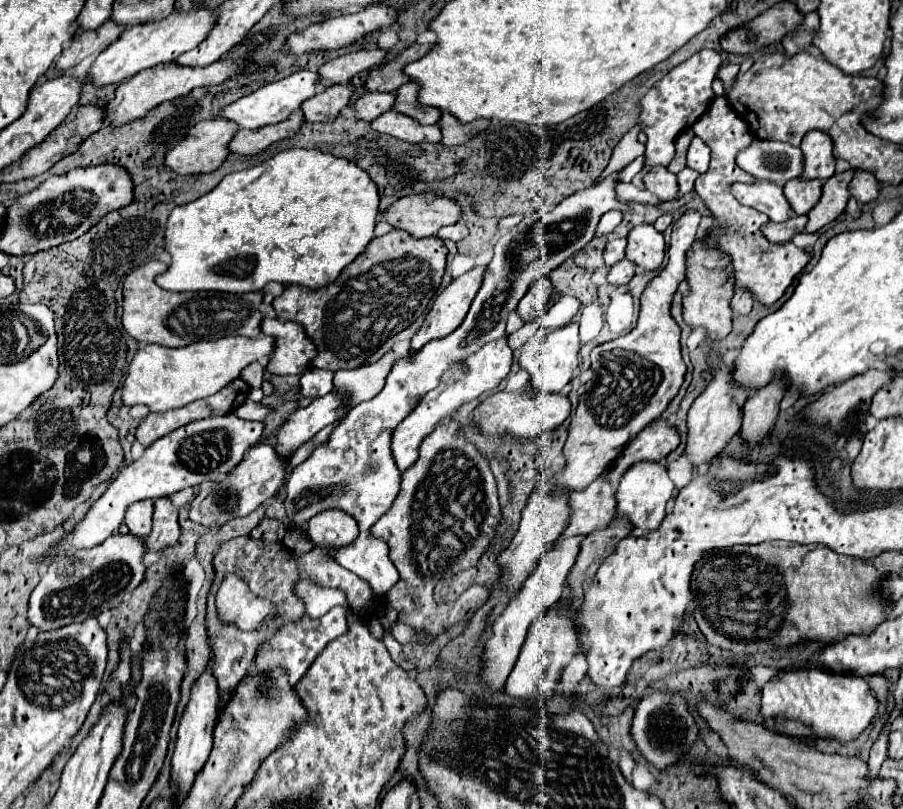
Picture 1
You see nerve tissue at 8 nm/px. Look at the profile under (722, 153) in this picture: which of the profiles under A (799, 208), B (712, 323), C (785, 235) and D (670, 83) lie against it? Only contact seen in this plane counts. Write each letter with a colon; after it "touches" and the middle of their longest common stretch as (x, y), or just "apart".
A: apart
B: touches (724, 255)
C: touches (767, 237)
D: touches (703, 113)

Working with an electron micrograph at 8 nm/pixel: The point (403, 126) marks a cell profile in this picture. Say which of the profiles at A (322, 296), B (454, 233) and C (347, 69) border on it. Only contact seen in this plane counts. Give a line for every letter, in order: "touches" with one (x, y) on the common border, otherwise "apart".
A: apart
B: apart
C: apart

